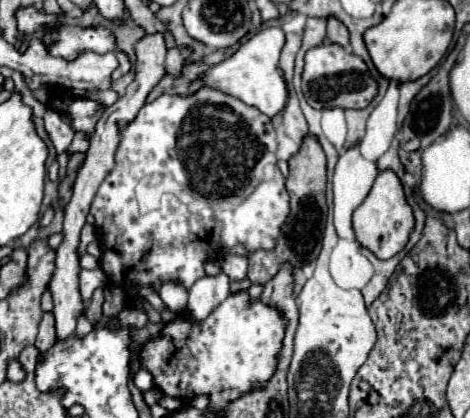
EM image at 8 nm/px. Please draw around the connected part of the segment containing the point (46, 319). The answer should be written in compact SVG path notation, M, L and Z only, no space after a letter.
M44 313L42 323L40 323L40 333L36 339L36 347L40 351L40 355L44 351L48 351L48 347L52 347L52 343L56 341L56 327L54 327L54 313Z

